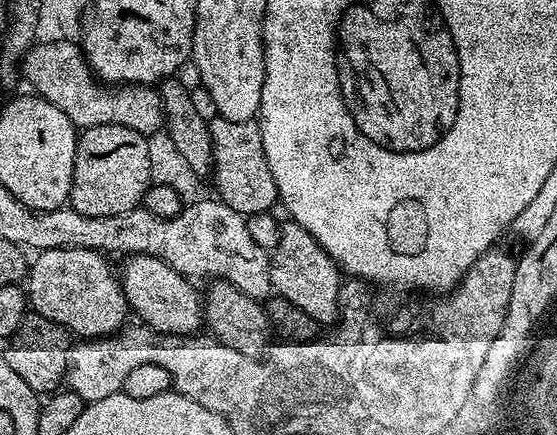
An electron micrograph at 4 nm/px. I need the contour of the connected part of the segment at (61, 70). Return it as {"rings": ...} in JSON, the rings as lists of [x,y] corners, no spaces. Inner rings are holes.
{"rings":[[[74,41],[35,43],[22,57],[20,73],[37,96],[64,111],[79,130],[97,125],[119,125],[149,135],[161,130],[166,120],[162,94],[157,88],[125,83],[111,87],[103,83],[86,61],[81,44]]]}

